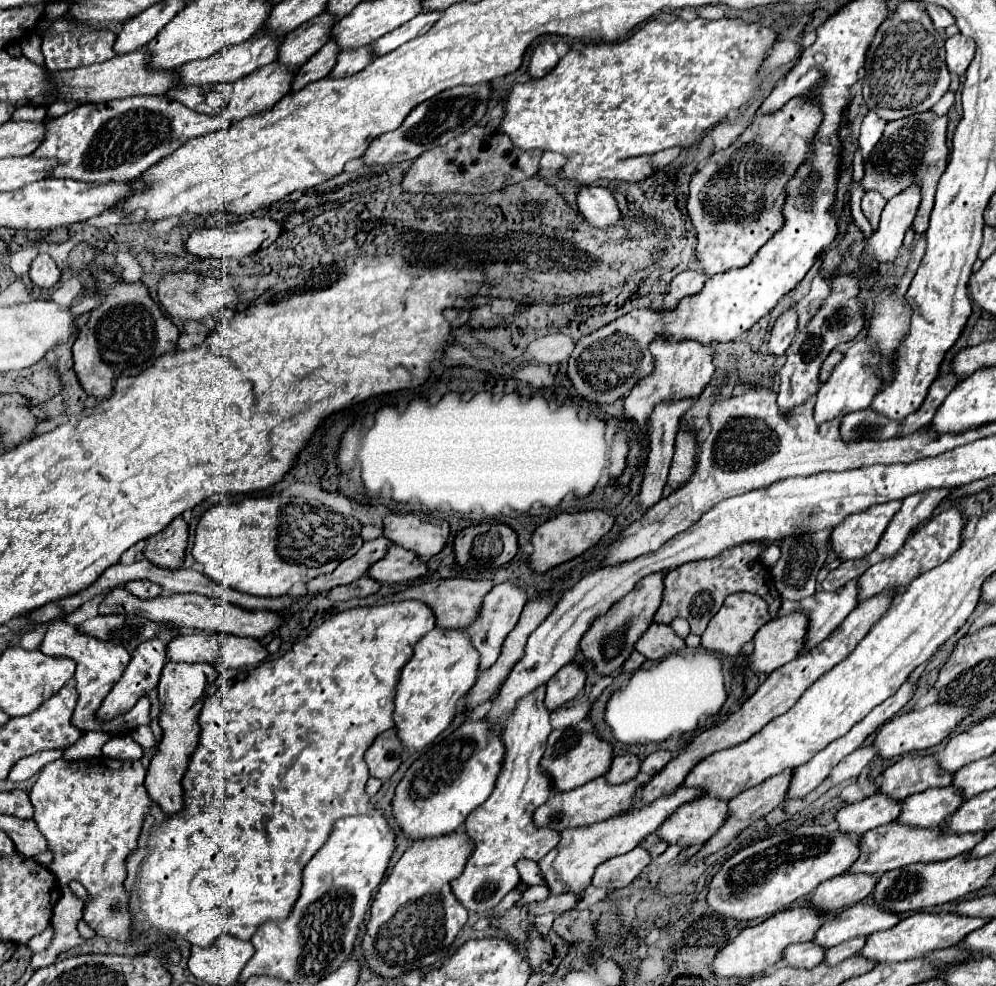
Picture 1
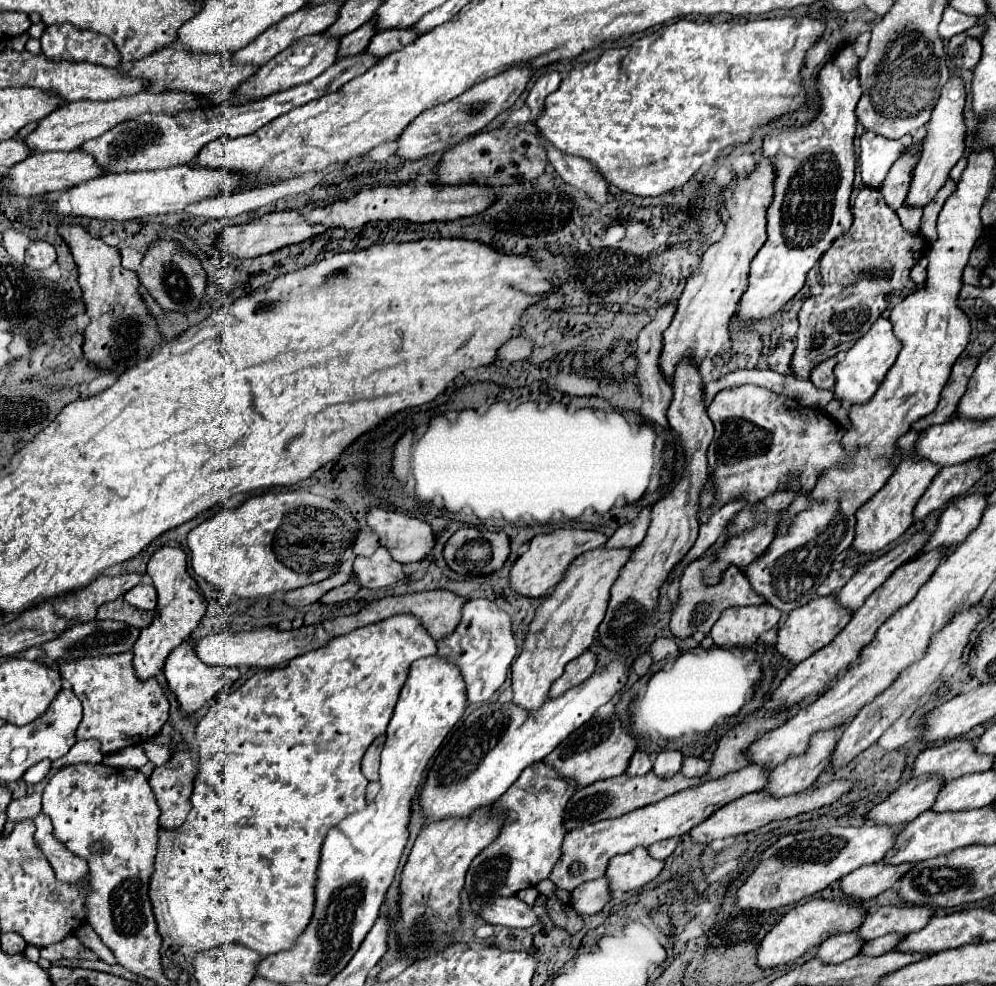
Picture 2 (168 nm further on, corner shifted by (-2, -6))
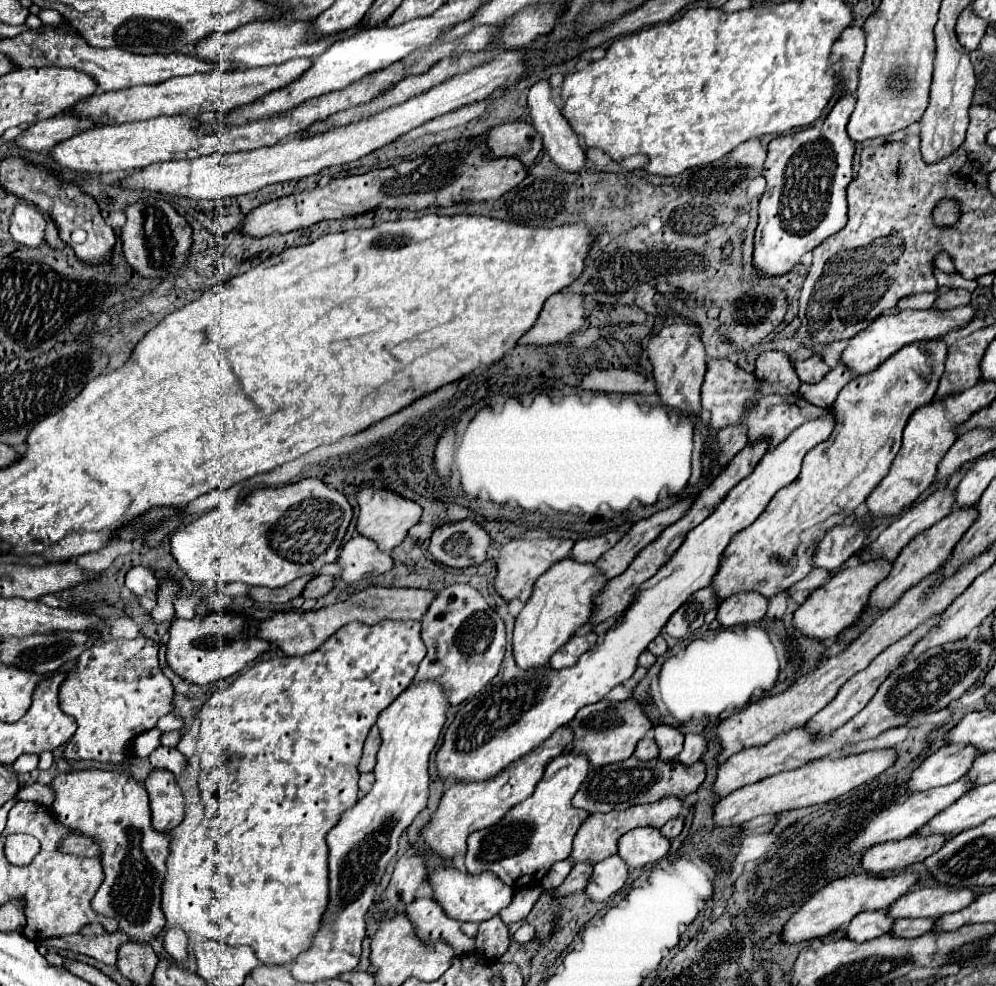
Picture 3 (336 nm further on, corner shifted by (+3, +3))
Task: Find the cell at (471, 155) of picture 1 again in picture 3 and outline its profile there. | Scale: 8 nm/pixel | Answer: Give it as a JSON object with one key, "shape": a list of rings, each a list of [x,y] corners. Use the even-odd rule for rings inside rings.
{"shape":[[[510,122],[488,132],[488,146],[494,156],[516,156],[526,166],[534,164],[544,148],[542,136],[528,122]]]}

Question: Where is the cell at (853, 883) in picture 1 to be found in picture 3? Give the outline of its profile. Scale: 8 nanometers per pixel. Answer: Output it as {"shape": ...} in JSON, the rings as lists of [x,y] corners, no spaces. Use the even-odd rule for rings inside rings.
{"shape":[[[910,834],[902,840],[888,840],[882,844],[872,846],[864,858],[862,858],[862,868],[870,874],[884,874],[884,872],[900,872],[910,864],[922,862],[938,848],[944,846],[944,842],[950,836],[944,834],[930,834],[930,836],[920,836],[920,834]]]}

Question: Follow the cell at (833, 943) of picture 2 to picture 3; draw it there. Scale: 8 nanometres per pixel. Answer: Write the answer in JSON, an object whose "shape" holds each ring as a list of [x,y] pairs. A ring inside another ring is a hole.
{"shape":[[[868,910],[868,912],[858,914],[850,922],[846,938],[856,940],[856,942],[866,942],[882,934],[888,934],[892,926],[894,926],[894,918],[886,910]]]}

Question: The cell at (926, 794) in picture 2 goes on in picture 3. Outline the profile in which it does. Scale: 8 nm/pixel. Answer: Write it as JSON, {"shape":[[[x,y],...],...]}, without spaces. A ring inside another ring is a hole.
{"shape":[[[970,744],[944,746],[936,754],[924,758],[922,764],[912,772],[908,790],[924,792],[936,786],[952,784],[954,780],[962,778],[970,770],[976,756],[980,756],[980,750]]]}

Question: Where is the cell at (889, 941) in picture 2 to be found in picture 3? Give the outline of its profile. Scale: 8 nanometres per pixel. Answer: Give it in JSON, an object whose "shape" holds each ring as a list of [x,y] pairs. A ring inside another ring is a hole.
{"shape":[[[906,918],[906,920],[896,920],[892,934],[898,934],[902,938],[918,938],[922,934],[928,934],[934,930],[938,918]]]}

